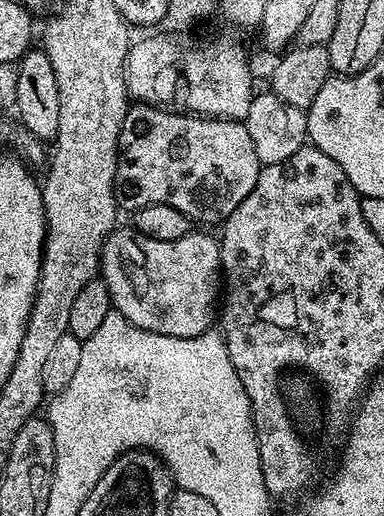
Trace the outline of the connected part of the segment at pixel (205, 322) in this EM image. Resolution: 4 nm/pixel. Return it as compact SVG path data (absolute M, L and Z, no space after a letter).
M127 227L127 229L120 228L115 236L104 241L103 252L101 254L101 279L107 284L107 290L111 296L111 304L114 312L119 313L129 323L133 323L137 327L141 327L145 331L153 331L157 335L173 335L174 337L180 337L181 339L189 339L190 337L196 337L202 333L208 332L212 328L211 325L216 324L217 321L217 306L221 301L221 266L219 263L219 243L213 236L210 237L210 232L192 231L186 233L181 239L173 239L172 241L162 241L161 239L149 239L144 233L135 232L134 228Z

